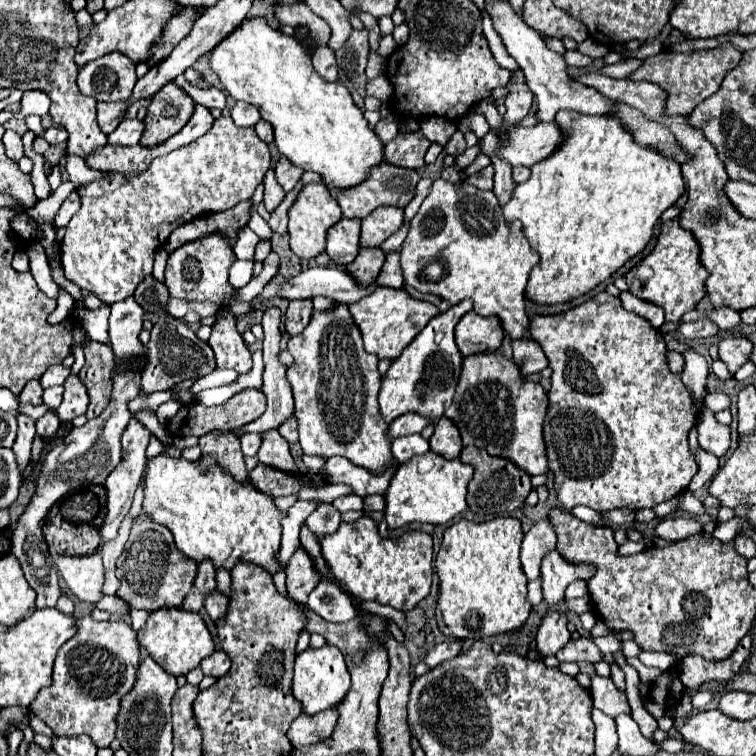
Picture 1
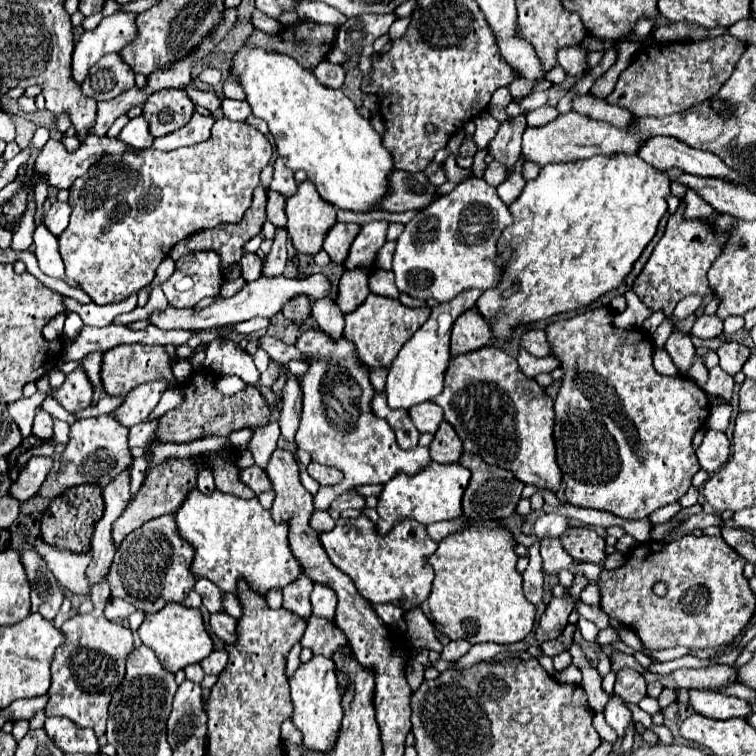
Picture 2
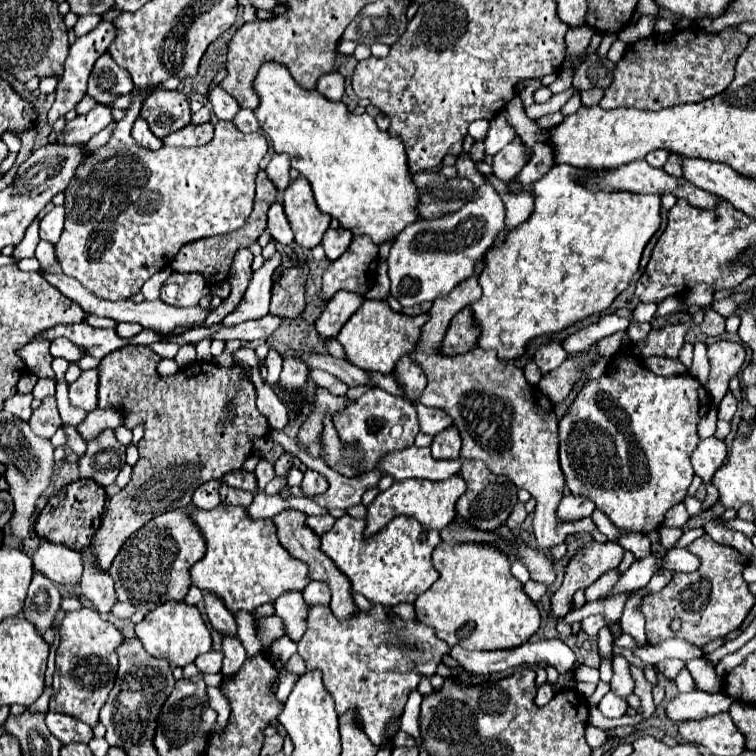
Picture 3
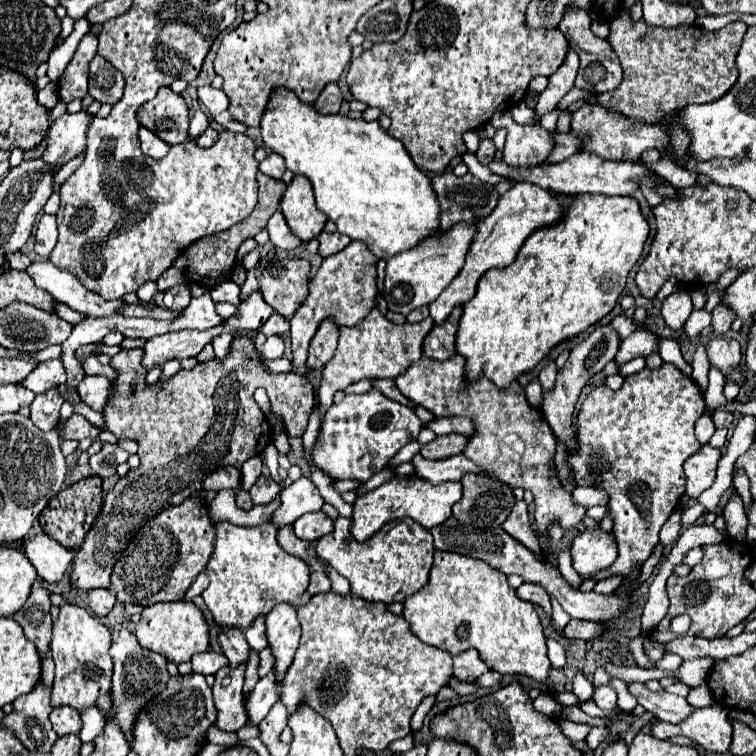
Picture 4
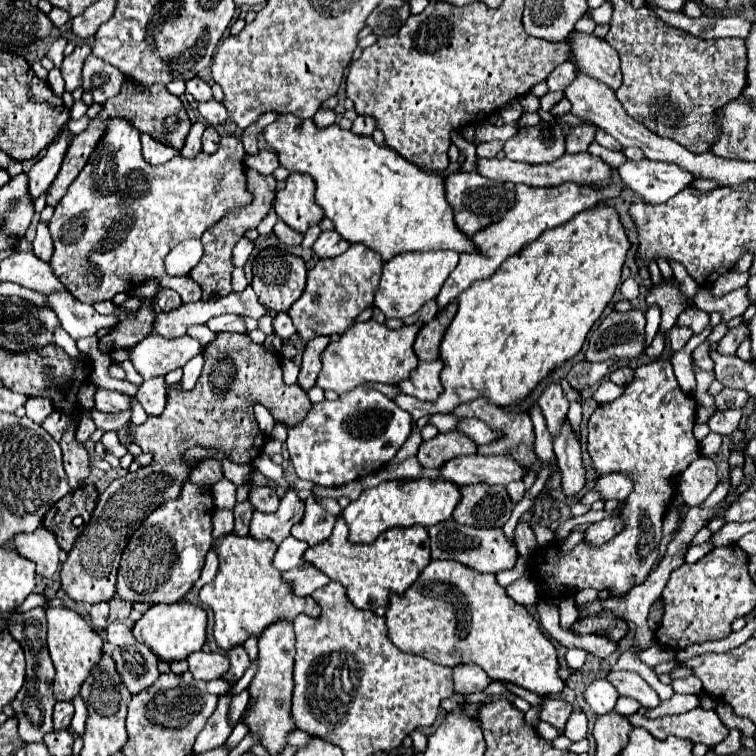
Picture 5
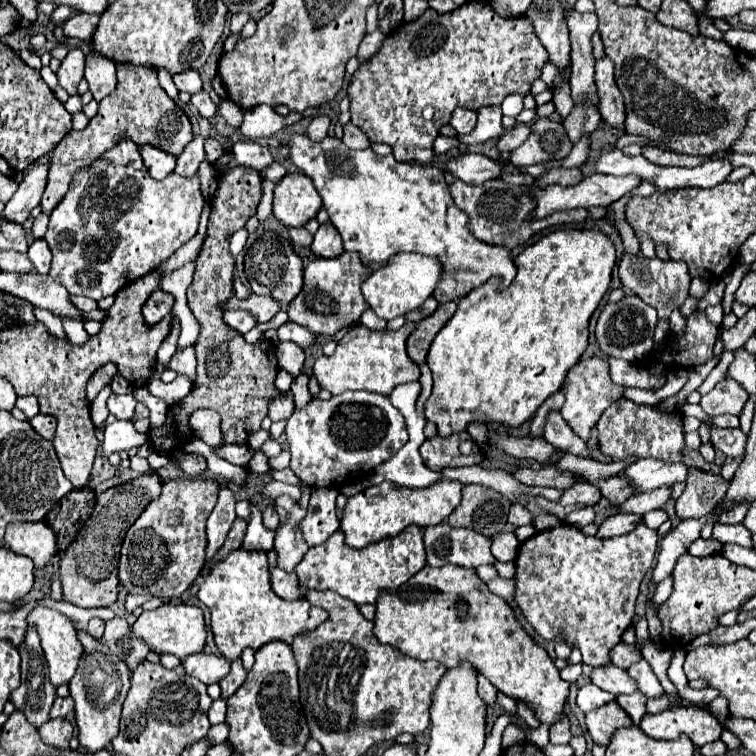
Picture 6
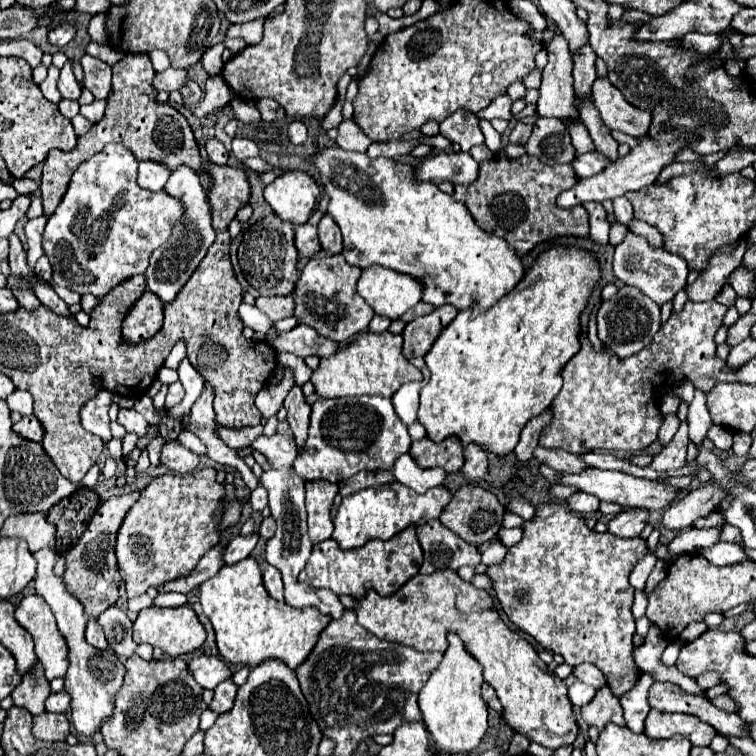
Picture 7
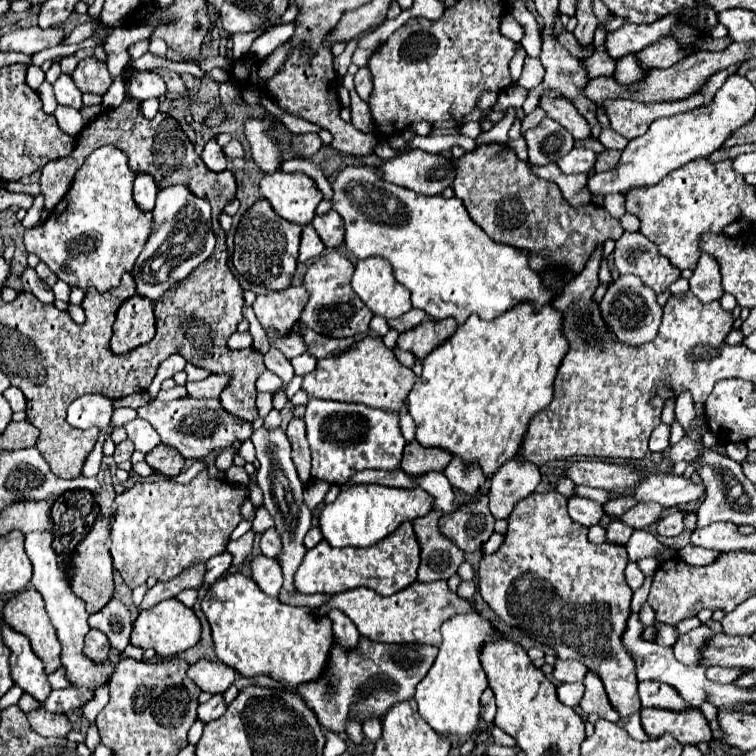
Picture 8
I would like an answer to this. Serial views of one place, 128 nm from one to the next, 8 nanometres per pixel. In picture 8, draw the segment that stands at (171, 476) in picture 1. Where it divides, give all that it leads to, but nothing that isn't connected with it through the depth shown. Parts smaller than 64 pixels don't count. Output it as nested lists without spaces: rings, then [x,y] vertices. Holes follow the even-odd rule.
[[[242,572],[228,574],[208,586],[202,612],[210,622],[216,656],[242,676],[268,674],[282,684],[296,688],[300,682],[316,680],[326,664],[332,644],[332,622],[316,616],[314,608],[290,606],[266,596],[258,584]]]

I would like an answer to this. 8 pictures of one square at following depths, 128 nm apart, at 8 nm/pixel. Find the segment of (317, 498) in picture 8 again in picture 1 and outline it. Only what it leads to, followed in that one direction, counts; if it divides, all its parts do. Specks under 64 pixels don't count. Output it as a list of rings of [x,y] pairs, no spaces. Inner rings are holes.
[[[320,502],[318,508],[308,516],[306,526],[310,528],[312,534],[316,534],[318,538],[326,536],[326,534],[334,534],[342,522],[340,518],[342,514],[332,506],[332,504],[324,504]]]

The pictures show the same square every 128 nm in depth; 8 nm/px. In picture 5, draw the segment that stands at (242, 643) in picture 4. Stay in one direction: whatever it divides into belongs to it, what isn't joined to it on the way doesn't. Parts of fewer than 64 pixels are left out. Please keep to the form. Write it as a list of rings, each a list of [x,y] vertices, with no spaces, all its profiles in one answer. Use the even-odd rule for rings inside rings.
[[[240,646],[240,648],[232,648],[232,652],[228,652],[228,660],[230,660],[230,670],[228,670],[222,678],[228,680],[230,684],[234,684],[234,682],[238,682],[240,676],[248,670],[250,658],[248,658],[244,646]]]

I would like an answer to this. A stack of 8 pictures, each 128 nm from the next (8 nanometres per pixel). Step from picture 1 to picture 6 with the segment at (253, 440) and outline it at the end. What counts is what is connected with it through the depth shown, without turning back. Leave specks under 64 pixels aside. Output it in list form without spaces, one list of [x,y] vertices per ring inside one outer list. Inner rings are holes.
[[[270,502],[270,504],[264,508],[264,524],[266,524],[268,528],[278,528],[278,526],[280,526],[280,518],[278,518],[278,512],[276,512],[274,502]]]

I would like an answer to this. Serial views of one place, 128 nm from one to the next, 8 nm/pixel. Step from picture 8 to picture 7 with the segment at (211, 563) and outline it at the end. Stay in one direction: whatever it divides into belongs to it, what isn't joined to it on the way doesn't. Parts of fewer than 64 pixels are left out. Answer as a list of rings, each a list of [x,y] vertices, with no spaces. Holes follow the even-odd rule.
[[[258,532],[250,534],[250,536],[236,536],[224,552],[224,564],[236,564],[236,562],[248,558],[250,552],[256,548],[258,540],[260,540]]]

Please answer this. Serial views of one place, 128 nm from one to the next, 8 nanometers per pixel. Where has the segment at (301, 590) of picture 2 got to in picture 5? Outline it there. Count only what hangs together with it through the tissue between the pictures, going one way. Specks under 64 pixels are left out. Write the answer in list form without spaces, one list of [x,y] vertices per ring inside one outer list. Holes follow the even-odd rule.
[[[272,624],[260,634],[260,654],[258,654],[258,674],[250,684],[250,698],[254,698],[252,710],[246,716],[250,732],[256,732],[262,738],[262,744],[268,752],[282,752],[286,746],[286,734],[294,728],[290,718],[290,700],[292,700],[292,666],[294,666],[294,628],[292,624]]]

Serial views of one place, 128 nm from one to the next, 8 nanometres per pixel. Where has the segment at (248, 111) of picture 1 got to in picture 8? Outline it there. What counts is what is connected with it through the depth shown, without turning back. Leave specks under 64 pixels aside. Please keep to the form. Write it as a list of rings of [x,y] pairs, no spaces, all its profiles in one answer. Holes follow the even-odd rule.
[[[134,72],[134,76],[126,82],[126,94],[138,100],[160,98],[166,94],[166,82],[154,72]]]

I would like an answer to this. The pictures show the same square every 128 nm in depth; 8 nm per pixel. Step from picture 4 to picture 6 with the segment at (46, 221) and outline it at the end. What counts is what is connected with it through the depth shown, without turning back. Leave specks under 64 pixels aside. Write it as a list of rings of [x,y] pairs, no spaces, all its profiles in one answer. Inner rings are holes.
[[[44,238],[34,240],[34,244],[28,248],[28,258],[32,260],[32,264],[36,266],[36,270],[40,274],[48,274],[52,252],[50,252],[50,248],[48,248],[48,244],[46,244]]]

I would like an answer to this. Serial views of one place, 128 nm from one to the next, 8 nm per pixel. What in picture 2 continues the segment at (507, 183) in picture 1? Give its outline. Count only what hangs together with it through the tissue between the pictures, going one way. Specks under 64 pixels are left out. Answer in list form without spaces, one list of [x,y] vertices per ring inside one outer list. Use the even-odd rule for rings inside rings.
[[[526,114],[510,116],[510,120],[500,122],[500,128],[492,142],[488,144],[488,154],[500,162],[508,174],[512,174],[514,164],[520,158],[520,140],[526,130]]]

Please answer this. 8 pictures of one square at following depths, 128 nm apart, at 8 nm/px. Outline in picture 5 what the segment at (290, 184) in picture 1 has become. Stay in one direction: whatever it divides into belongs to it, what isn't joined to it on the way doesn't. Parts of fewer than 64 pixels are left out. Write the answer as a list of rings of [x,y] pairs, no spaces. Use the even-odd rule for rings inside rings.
[[[260,150],[256,156],[246,156],[244,164],[248,168],[258,170],[260,174],[266,174],[266,176],[270,176],[280,166],[278,156],[274,152],[270,152],[270,150]]]

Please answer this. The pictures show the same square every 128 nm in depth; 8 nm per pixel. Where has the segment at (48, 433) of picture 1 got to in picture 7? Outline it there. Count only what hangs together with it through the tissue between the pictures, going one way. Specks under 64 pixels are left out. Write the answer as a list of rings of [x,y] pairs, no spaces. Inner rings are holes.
[[[14,390],[8,398],[6,398],[10,410],[18,410],[22,416],[28,416],[32,414],[32,406],[34,406],[34,398],[24,392],[24,390]]]

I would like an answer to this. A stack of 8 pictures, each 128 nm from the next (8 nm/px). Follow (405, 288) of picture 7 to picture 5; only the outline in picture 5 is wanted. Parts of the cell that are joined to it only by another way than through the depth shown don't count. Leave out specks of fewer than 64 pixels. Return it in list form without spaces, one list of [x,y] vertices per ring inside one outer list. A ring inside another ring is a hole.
[[[442,250],[442,252],[406,252],[398,254],[392,260],[384,262],[380,286],[376,290],[374,304],[380,308],[386,318],[406,318],[418,312],[426,302],[434,300],[450,276],[450,272],[458,264],[458,252]]]

